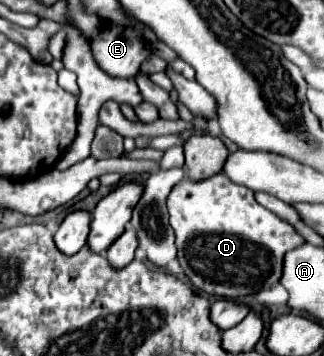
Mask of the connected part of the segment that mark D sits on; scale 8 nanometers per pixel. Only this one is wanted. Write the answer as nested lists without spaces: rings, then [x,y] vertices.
[[[224,173],[202,181],[184,177],[168,195],[168,213],[186,277],[196,289],[226,299],[270,287],[282,277],[284,253],[304,243],[290,223],[262,207],[248,187],[232,183]]]

